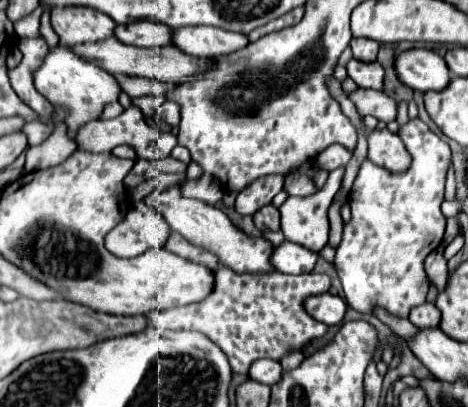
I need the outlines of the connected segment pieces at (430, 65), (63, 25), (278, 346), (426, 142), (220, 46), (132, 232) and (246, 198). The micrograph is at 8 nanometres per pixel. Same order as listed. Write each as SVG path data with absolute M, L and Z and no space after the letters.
M412 48L394 58L394 70L412 90L442 90L450 82L450 70L442 56L426 48Z
M64 6L50 12L52 30L58 34L60 44L76 46L82 42L96 42L112 36L116 22L104 12L86 6Z
M230 268L214 272L214 288L202 302L148 312L148 320L156 328L194 330L208 336L228 358L232 372L248 376L252 362L260 358L282 360L292 348L302 348L312 338L328 332L328 326L316 322L304 310L304 298L324 294L330 288L326 274L288 276L280 272L270 274L236 274Z
M420 118L410 120L400 128L400 138L412 154L412 166L404 174L392 174L370 160L364 160L360 166L360 174L354 180L354 186L348 194L348 202L352 206L352 218L344 224L342 244L336 250L336 272L344 286L346 302L364 314L372 314L374 306L386 308L394 316L408 318L412 306L426 302L428 292L428 276L424 274L424 258L436 250L442 242L446 230L446 218L440 210L444 202L444 182L446 170L452 162L450 148L442 142Z
M184 26L172 30L172 46L196 58L214 58L220 54L230 54L244 48L246 44L246 36L214 26Z
M140 200L134 202L124 220L106 234L106 248L114 256L132 258L150 248L164 248L168 236L170 226L166 220Z
M268 176L268 178L258 178L252 182L252 186L246 186L242 192L236 196L236 210L240 214L254 214L262 206L270 204L272 198L282 190L284 178L282 176Z

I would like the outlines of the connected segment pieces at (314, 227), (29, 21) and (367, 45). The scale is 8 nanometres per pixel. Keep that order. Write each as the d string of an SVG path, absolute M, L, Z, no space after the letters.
M338 168L334 172L330 172L330 192L326 190L318 190L312 196L288 196L288 200L280 206L280 214L282 214L282 232L286 236L286 240L292 240L316 254L320 254L320 250L328 244L328 234L330 234L330 222L328 222L328 208L334 200L334 194L340 190L344 178L344 168Z
M38 6L32 14L20 18L14 22L14 32L20 36L20 38L38 38L40 32L38 32L38 26L40 26L40 16L42 16L42 8Z
M354 38L350 42L350 48L352 48L356 60L360 60L360 62L376 62L376 54L378 54L380 44L372 42L372 40L366 40L366 38Z

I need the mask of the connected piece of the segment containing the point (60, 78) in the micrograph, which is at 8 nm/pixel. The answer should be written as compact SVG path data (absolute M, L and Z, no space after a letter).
M60 46L50 50L42 66L34 72L34 86L50 104L62 106L64 110L68 110L64 124L68 126L70 134L74 134L82 124L96 120L102 114L104 106L110 102L116 102L120 96L120 86L112 74L78 58L76 54Z

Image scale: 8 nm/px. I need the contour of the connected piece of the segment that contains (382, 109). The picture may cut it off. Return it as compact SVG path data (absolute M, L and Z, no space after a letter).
M356 90L352 94L348 94L350 100L356 104L358 112L362 116L370 114L370 116L376 116L378 120L382 122L392 122L396 120L396 114L398 114L398 104L394 98L386 96L384 92L378 92L378 90Z

